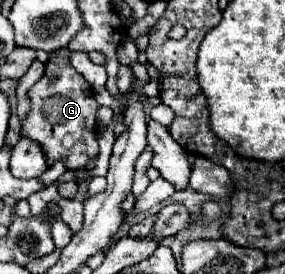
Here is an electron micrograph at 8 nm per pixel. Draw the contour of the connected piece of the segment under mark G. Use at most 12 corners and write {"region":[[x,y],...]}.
{"region":[[50,54],[28,90],[20,136],[48,166],[82,170],[98,154],[98,102],[72,68]]}

